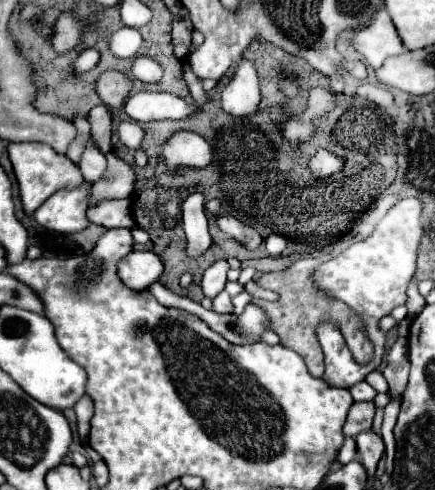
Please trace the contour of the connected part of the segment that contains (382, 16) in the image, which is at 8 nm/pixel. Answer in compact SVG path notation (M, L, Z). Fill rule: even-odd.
M378 11L378 15L374 17L374 21L370 21L368 27L360 29L354 39L352 45L356 47L358 53L362 53L368 61L368 65L372 65L374 69L378 69L388 57L406 53L408 49L404 47L402 39L398 37L398 31L388 15L388 11Z

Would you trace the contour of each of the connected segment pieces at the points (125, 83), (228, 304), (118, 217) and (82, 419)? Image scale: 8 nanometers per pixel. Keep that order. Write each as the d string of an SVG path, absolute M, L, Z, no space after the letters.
M106 71L96 81L96 93L104 101L104 105L110 109L122 107L130 91L132 91L130 79L118 71Z
M222 291L220 295L216 295L214 299L212 299L212 309L216 311L216 313L232 313L232 301L230 301L230 295L226 293L226 291Z
M130 199L102 201L98 207L88 209L88 219L92 223L106 227L106 229L114 229L114 227L128 227L130 229L136 225L130 205L132 205Z
M84 395L82 399L76 401L74 405L74 411L78 415L78 435L82 439L88 437L88 431L90 431L90 419L92 419L92 413L94 413L94 403L88 395Z

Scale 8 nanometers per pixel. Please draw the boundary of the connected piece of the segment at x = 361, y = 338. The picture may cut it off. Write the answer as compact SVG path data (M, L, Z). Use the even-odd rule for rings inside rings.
M300 259L286 271L264 273L262 277L256 279L256 283L264 289L272 289L272 291L280 293L280 299L276 303L262 303L260 299L252 299L252 303L256 303L270 317L270 327L274 333L278 333L280 345L296 351L304 359L312 377L322 377L322 373L324 373L324 355L322 355L322 349L318 347L318 339L314 335L314 327L318 323L331 322L340 327L356 363L368 363L374 355L374 345L368 339L366 327L360 317L344 303L334 303L334 301L322 299L320 295L314 293L314 285L310 283L310 271L318 263L320 263L318 259Z

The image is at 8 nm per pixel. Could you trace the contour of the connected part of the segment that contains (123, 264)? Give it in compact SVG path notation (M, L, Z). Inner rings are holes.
M132 251L118 265L118 277L132 291L146 291L162 273L162 259L152 251Z

